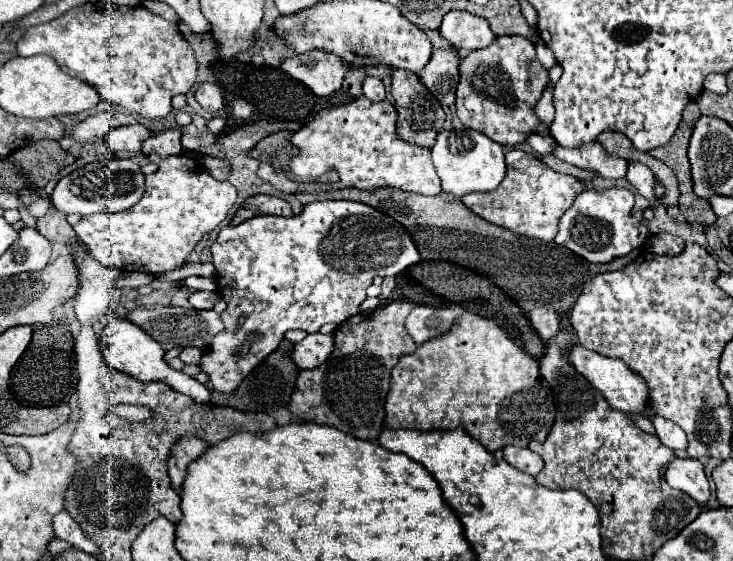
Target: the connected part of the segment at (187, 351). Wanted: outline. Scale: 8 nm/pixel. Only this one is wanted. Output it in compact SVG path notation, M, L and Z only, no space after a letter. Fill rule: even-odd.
M185 347L181 353L179 353L179 359L183 363L193 363L193 365L199 365L199 359L201 359L203 351L197 349L197 347Z

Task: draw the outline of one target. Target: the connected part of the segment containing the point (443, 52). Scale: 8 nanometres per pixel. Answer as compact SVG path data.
M433 49L433 55L425 69L417 73L421 83L439 99L441 105L453 105L455 103L455 87L459 81L457 63L461 61L457 49Z

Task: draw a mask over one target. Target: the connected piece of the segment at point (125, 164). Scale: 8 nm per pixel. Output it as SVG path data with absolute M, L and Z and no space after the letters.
M111 159L109 163L89 163L81 169L75 169L73 173L65 175L53 189L51 201L57 211L61 213L79 213L79 215L91 215L91 213L119 213L129 209L133 203L137 203L145 191L143 185L143 173L137 163L131 159Z

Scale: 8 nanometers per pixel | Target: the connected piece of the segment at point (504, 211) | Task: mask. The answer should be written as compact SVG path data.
M507 149L505 163L507 163L507 175L501 181L499 189L493 189L493 193L469 193L465 199L461 199L475 215L483 217L485 221L511 229L519 235L527 235L533 239L553 241L557 235L557 223L559 217L573 205L575 197L583 191L583 185L579 179L571 175L563 175L547 167L541 159L521 151L521 149Z

